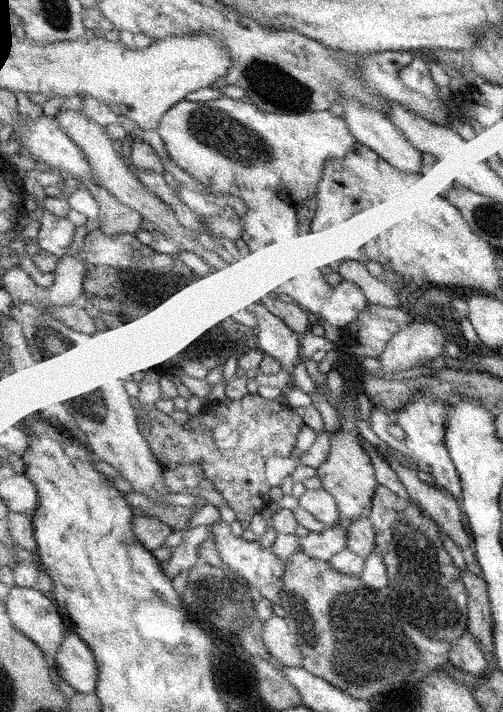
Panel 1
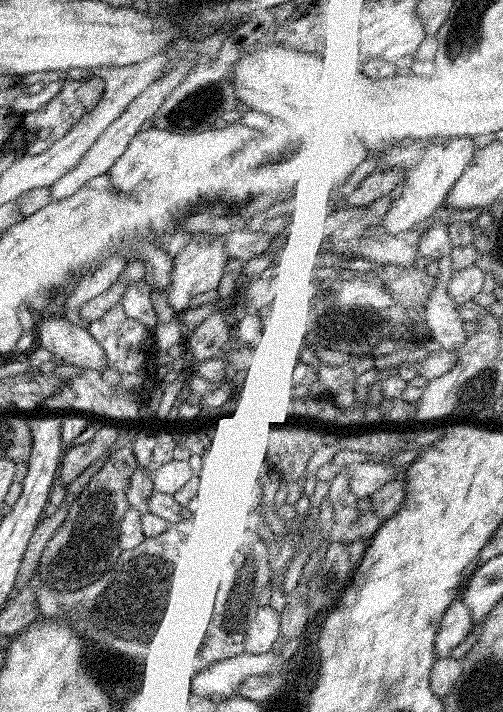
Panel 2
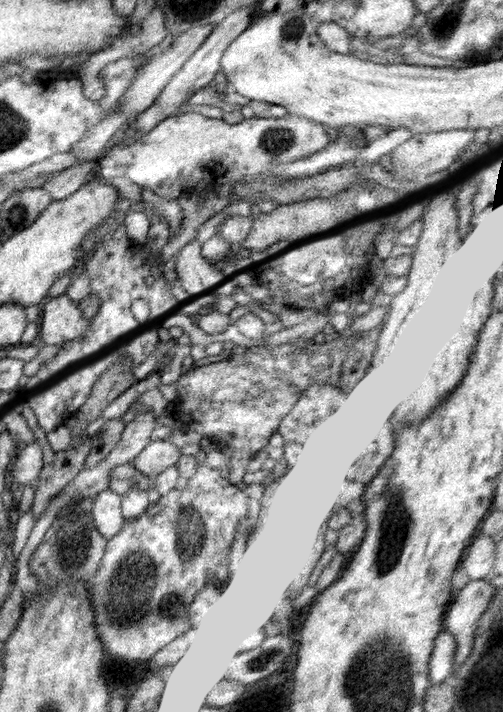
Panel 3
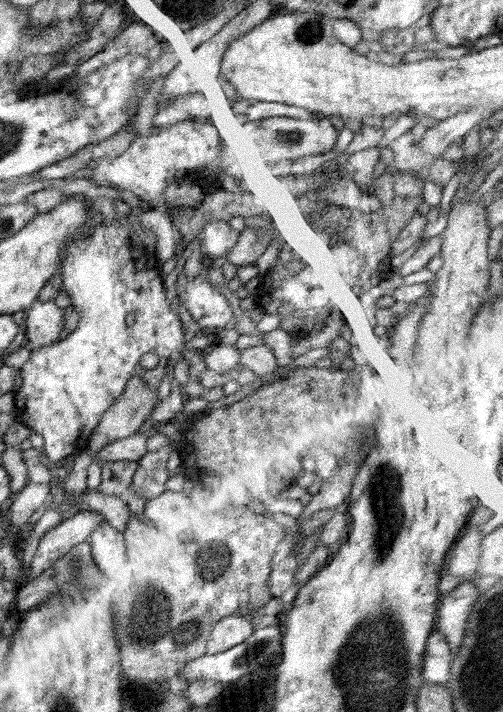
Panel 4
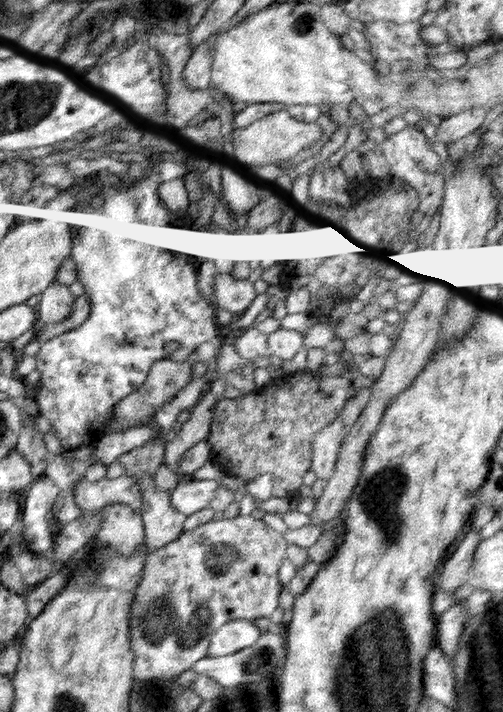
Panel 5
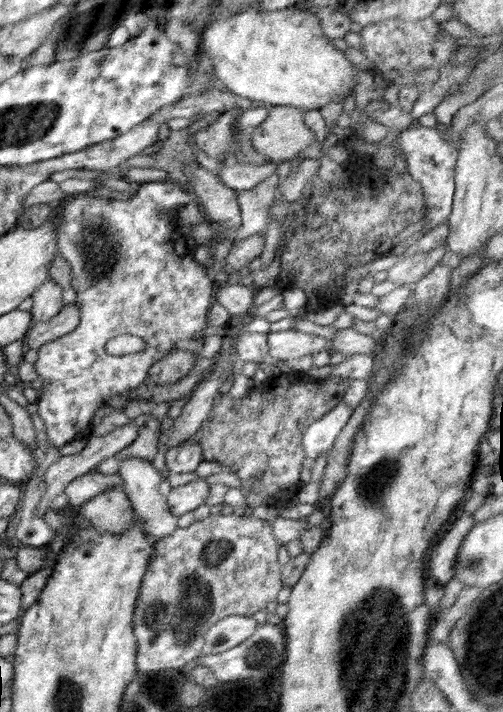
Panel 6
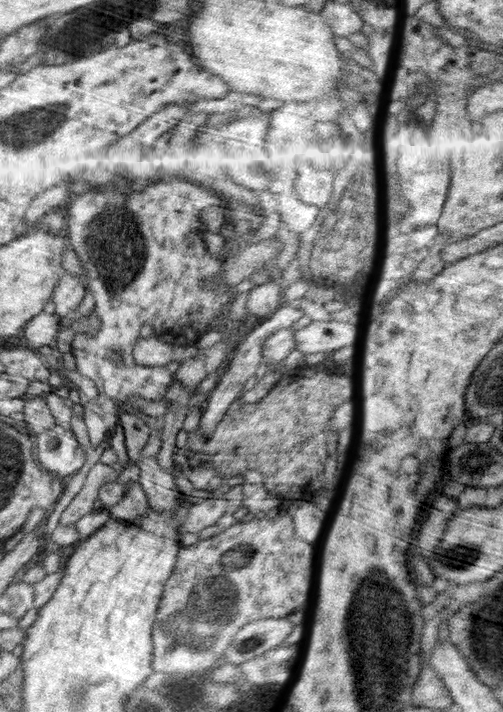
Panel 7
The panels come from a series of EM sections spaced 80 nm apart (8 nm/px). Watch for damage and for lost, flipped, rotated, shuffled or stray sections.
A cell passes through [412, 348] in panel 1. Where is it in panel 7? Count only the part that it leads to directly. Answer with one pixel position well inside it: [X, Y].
[69, 294]

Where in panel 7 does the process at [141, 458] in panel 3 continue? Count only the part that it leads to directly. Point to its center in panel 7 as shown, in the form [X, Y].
[203, 514]

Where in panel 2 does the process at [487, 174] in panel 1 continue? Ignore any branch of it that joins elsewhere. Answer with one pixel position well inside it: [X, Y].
[121, 88]

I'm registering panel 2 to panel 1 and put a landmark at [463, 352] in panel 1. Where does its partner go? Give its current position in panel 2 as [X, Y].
[39, 353]

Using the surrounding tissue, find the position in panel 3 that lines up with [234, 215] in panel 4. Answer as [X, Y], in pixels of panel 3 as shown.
[243, 202]

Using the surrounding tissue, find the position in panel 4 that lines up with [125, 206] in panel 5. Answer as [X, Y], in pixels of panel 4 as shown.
[104, 235]

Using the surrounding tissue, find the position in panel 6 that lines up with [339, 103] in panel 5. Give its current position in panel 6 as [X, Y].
[345, 109]

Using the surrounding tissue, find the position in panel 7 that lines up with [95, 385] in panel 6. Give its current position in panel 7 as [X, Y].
[124, 394]

